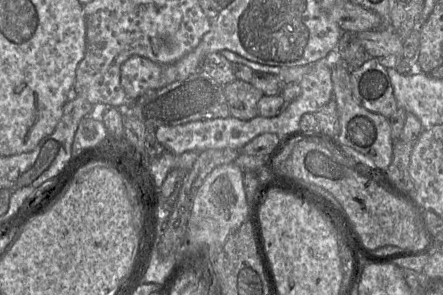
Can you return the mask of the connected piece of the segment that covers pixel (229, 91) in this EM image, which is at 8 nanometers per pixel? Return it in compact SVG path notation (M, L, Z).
M236 79L223 87L231 116L251 120L258 116L258 102L263 93L251 83Z

